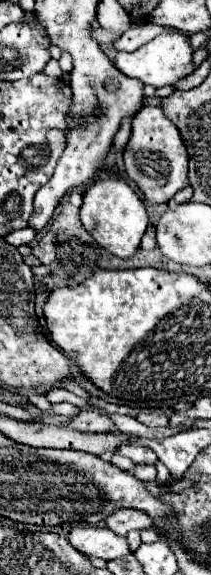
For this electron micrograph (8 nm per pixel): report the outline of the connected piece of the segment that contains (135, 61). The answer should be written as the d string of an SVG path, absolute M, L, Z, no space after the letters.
M171 32L171 34L159 34L157 38L153 38L151 42L147 42L145 46L137 48L135 52L123 52L119 50L115 54L115 66L129 78L139 78L143 84L149 84L153 88L161 88L167 84L175 84L181 78L189 76L195 68L191 62L191 46L187 36L179 34L179 32Z

